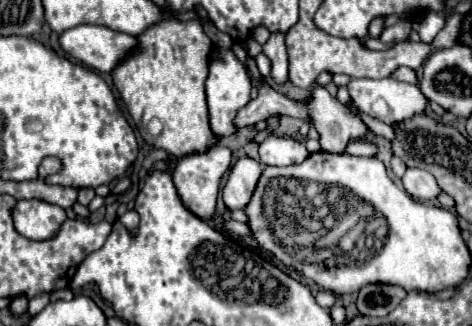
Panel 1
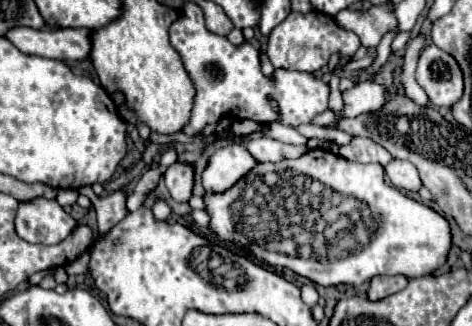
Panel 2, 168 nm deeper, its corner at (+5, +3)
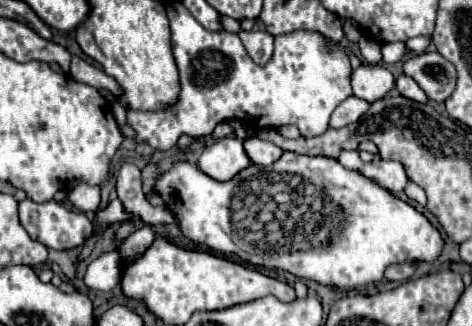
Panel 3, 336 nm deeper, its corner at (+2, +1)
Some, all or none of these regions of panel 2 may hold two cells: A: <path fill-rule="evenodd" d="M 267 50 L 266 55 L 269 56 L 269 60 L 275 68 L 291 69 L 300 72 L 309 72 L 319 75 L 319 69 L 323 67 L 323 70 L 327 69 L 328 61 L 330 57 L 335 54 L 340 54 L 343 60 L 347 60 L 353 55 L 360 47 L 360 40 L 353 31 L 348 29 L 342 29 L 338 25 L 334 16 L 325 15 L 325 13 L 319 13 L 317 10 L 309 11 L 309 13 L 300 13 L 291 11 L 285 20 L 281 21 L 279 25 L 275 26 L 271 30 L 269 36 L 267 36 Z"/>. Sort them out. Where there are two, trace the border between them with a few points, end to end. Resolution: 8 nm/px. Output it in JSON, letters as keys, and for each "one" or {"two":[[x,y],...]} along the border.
{"A":"one"}

